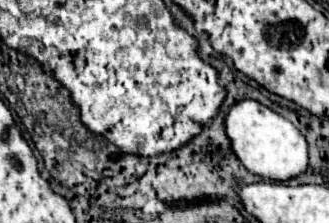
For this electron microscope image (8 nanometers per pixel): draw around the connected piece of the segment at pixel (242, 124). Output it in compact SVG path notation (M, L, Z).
M241 100L229 110L225 118L225 126L227 126L227 136L231 140L233 152L251 174L285 182L307 170L309 150L307 150L305 136L287 118L273 112L271 108L255 100Z

